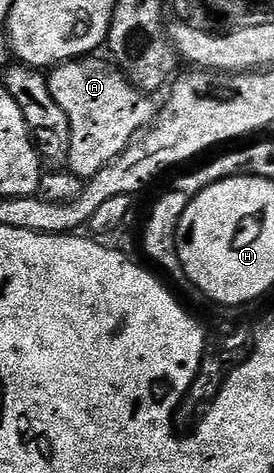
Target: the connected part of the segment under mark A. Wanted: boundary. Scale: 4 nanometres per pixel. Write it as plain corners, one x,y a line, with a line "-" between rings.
85,56
53,66
46,74
50,96
54,96
58,108
66,112
66,120
70,120
66,166
81,180
93,178
116,161
137,135
156,121
158,113
157,103
152,103
147,93
136,89
124,77
123,70
108,62
103,62
100,56

